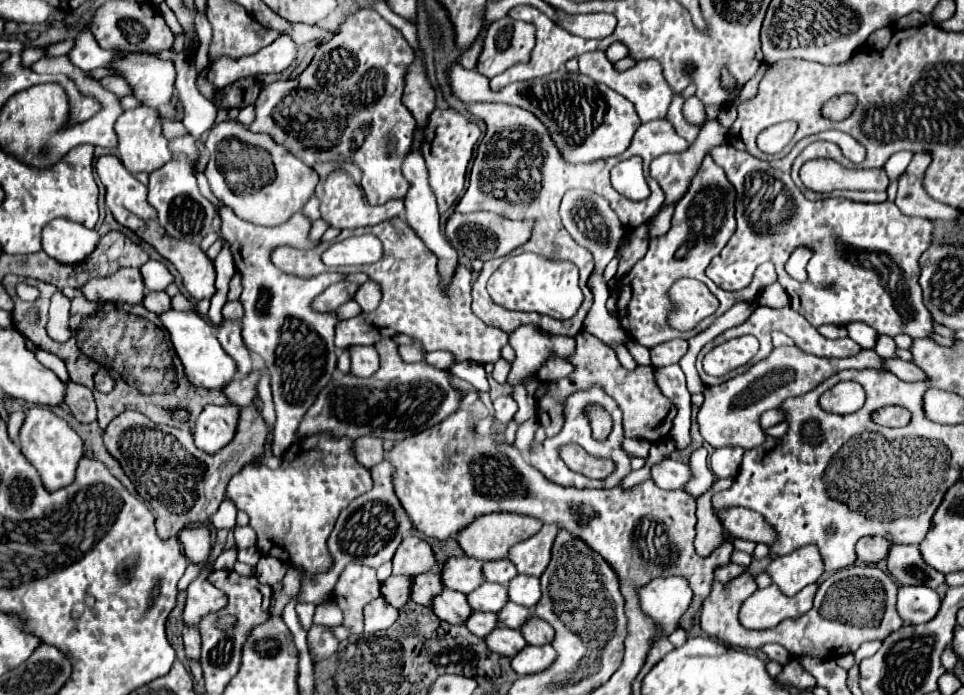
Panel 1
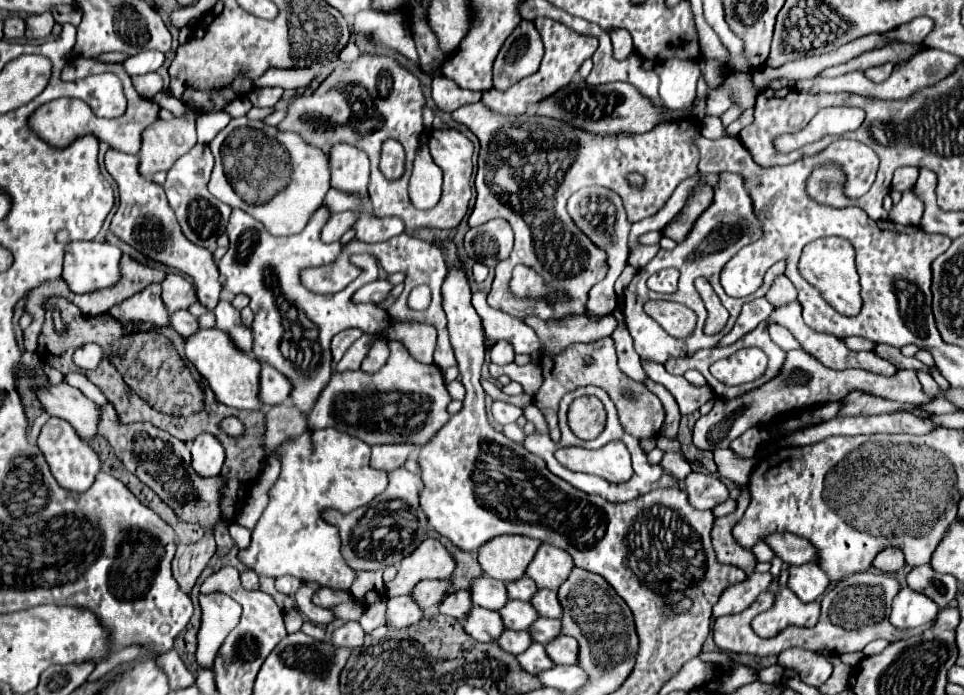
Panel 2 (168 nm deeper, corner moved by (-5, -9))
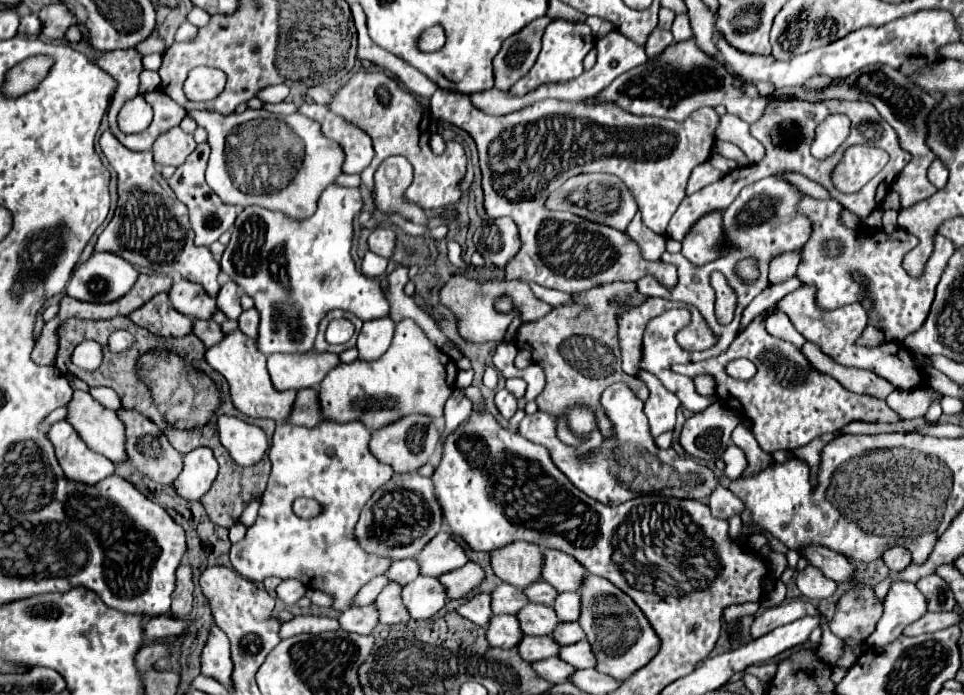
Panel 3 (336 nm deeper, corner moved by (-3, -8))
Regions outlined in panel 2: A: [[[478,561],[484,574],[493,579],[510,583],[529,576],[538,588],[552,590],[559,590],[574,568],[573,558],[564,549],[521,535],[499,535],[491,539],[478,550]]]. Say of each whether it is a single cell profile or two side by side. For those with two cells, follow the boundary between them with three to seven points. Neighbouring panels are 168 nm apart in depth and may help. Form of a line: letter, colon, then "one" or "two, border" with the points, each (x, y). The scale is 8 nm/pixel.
A: two, border (542, 544), (536, 549), (530, 563), (526, 567), (526, 575)

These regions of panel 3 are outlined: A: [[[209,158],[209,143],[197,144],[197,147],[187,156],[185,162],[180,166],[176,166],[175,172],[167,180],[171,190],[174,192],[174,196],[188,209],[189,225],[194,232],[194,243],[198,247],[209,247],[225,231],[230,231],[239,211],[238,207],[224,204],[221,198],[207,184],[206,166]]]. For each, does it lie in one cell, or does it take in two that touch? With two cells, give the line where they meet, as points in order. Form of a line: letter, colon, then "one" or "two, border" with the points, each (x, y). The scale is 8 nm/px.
A: one

